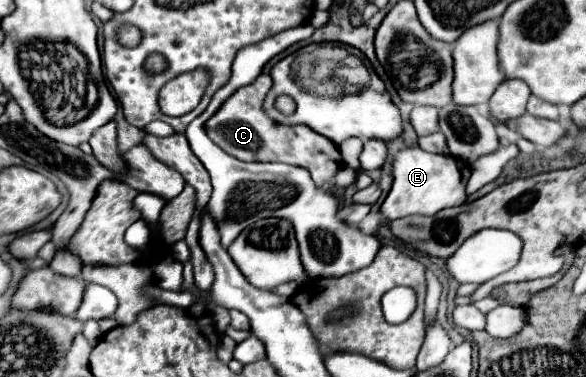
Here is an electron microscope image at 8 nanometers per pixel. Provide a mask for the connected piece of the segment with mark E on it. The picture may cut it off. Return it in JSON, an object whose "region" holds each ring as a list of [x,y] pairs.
{"region":[[[419,147],[403,149],[395,155],[395,181],[387,195],[387,199],[381,205],[381,213],[387,221],[405,217],[401,213],[413,213],[413,215],[435,215],[441,209],[457,207],[467,203],[467,181],[471,177],[471,171],[467,163],[453,155],[435,155],[427,153]]]}

